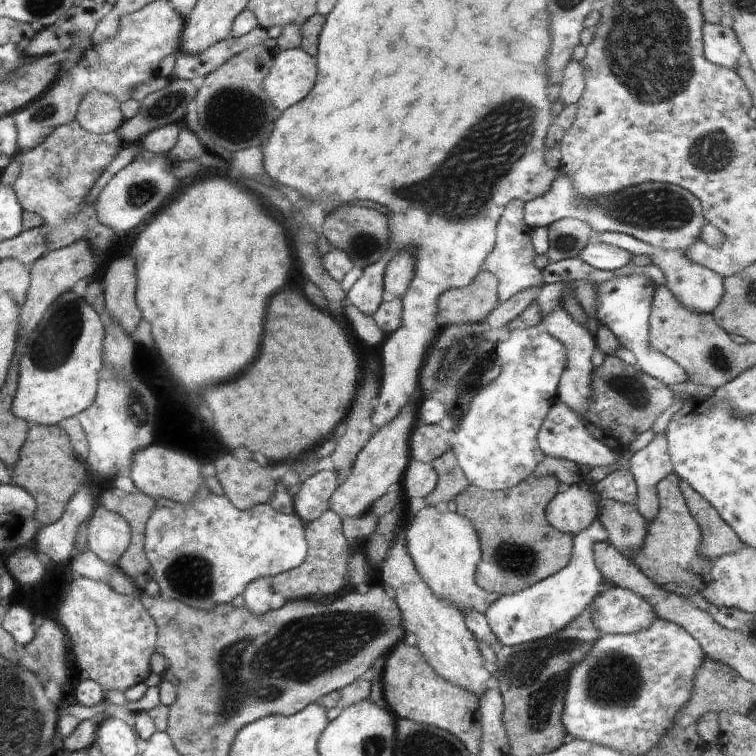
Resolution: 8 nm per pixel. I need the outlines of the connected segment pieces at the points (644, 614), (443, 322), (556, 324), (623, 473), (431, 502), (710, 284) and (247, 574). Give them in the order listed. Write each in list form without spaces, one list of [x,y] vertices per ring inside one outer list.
[[[612,586],[596,596],[593,622],[603,634],[626,634],[648,629],[658,616],[651,607],[630,590]]]
[[[482,270],[478,277],[465,288],[449,289],[439,299],[436,323],[440,328],[465,323],[481,324],[496,309],[500,300],[497,298],[497,279],[489,272]]]
[[[562,307],[553,309],[548,315],[544,315],[539,326],[552,337],[560,340],[567,351],[567,366],[559,381],[557,402],[562,402],[578,416],[582,416],[589,408],[591,396],[590,379],[591,373],[595,368],[591,362],[591,356],[598,348],[595,338],[591,335],[588,328],[573,320],[572,316]]]
[[[620,466],[620,470],[608,474],[606,478],[600,480],[592,488],[602,498],[613,499],[626,505],[636,503],[637,487],[633,475],[626,469],[626,466]]]
[[[453,448],[442,457],[436,458],[431,466],[437,473],[437,484],[434,490],[424,498],[426,506],[445,507],[447,503],[455,500],[461,493],[464,493],[464,490],[468,489],[468,480],[453,456]]]
[[[607,231],[598,234],[593,234],[593,240],[599,243],[605,243],[611,246],[616,246],[634,255],[645,255],[651,259],[651,262],[661,268],[666,276],[666,287],[674,294],[674,297],[683,304],[685,308],[693,310],[696,313],[712,313],[716,306],[720,303],[723,294],[723,279],[713,271],[708,271],[702,266],[689,262],[685,256],[685,252],[674,251],[671,249],[663,250],[632,236]]]
[[[203,490],[204,494],[208,494],[208,498],[200,498],[200,500],[192,502],[190,505],[180,505],[170,501],[169,499],[158,499],[155,502],[154,511],[151,513],[148,523],[145,525],[145,540],[143,541],[143,548],[145,556],[147,557],[148,563],[151,565],[153,571],[153,580],[158,583],[160,587],[160,592],[162,592],[162,598],[176,598],[192,608],[198,608],[198,610],[214,610],[216,606],[226,606],[230,604],[236,596],[240,596],[246,586],[254,580],[259,580],[263,577],[274,577],[279,573],[284,573],[296,569],[307,556],[307,543],[305,540],[305,526],[306,524],[295,514],[283,514],[279,511],[273,510],[268,503],[260,503],[255,505],[251,510],[240,511],[237,510],[228,498],[224,495],[214,494],[214,492],[206,492]]]

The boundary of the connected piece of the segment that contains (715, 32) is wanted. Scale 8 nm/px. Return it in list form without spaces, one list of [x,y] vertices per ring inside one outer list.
[[[703,25],[703,54],[713,64],[734,71],[739,66],[742,46],[732,29],[722,25]]]

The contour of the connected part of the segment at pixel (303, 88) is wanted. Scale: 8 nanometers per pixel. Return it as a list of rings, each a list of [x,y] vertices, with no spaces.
[[[300,48],[273,51],[272,67],[262,80],[262,89],[271,104],[280,112],[302,100],[316,84],[316,56],[312,57]]]

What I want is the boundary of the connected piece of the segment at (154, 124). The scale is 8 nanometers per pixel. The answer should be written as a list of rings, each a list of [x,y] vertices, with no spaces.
[[[171,80],[165,88],[146,96],[138,114],[116,130],[126,145],[141,144],[151,131],[169,123],[183,124],[187,105],[196,99],[197,89],[191,81]]]

